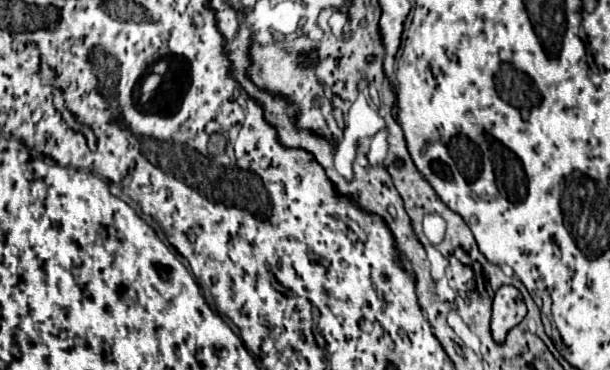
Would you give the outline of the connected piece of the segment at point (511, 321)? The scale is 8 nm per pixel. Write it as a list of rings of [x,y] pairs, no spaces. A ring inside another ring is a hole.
[[[503,285],[495,293],[493,299],[493,319],[491,319],[491,333],[497,343],[505,341],[509,329],[519,325],[527,315],[527,307],[523,295],[513,285]]]

